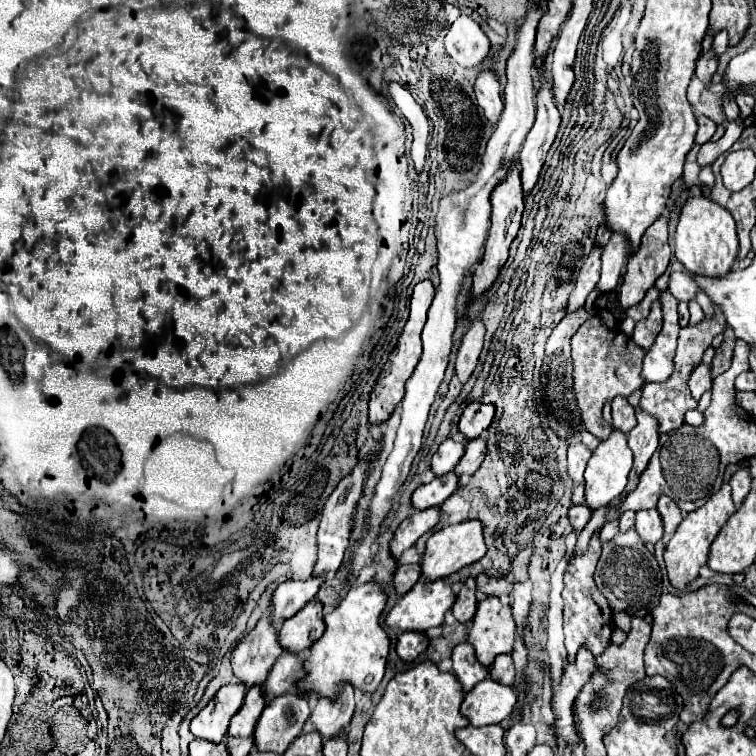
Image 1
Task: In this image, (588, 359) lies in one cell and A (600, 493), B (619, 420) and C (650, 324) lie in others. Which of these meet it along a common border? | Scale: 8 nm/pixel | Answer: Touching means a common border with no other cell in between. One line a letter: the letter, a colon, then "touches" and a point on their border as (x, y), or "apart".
A: touches (607, 436)
B: touches (618, 396)
C: touches (638, 345)

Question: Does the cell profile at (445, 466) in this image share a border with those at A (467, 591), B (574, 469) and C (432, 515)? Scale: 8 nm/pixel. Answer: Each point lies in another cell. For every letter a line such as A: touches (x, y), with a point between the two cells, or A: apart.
A: apart
B: apart
C: apart

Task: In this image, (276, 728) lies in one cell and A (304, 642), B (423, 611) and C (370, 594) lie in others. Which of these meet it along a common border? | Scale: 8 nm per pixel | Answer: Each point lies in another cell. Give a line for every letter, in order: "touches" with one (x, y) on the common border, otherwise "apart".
A: apart
B: apart
C: touches (300, 695)

